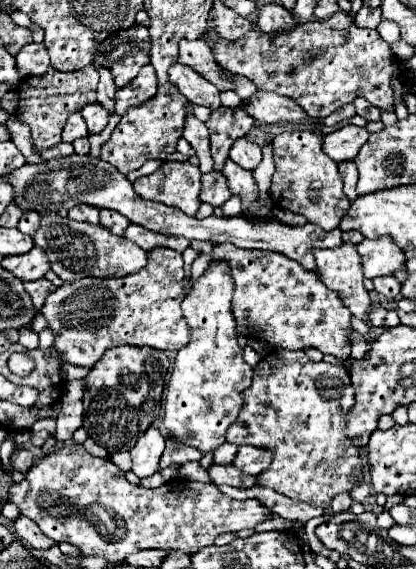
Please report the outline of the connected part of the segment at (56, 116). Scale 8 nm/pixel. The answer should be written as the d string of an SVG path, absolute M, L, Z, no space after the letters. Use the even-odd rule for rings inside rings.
M50 67L48 73L44 73L42 77L28 77L20 83L16 117L22 123L30 125L32 139L38 149L48 149L62 141L60 133L64 129L68 115L82 111L84 105L96 103L96 85L98 85L98 71L94 67L86 67L74 73L60 73L60 81L58 81L58 71Z

